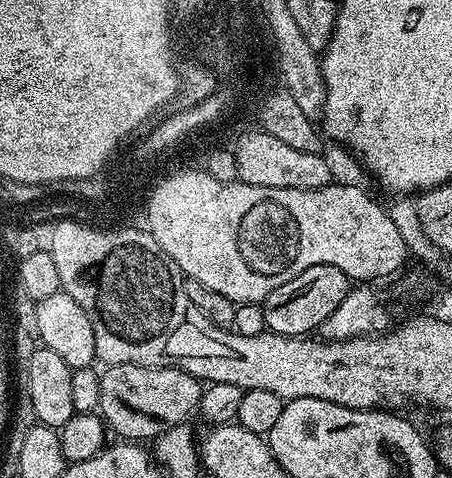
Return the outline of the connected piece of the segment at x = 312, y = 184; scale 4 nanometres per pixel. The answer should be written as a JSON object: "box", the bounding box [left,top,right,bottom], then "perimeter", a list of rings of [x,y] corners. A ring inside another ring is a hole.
{"box":[233,128,333,190],"perimeter":[[[256,128],[239,138],[239,143],[233,146],[237,162],[238,181],[256,186],[257,188],[301,188],[302,190],[316,190],[322,186],[329,186],[333,181],[331,166],[323,159],[322,153],[300,152],[277,140],[269,131]]]}

